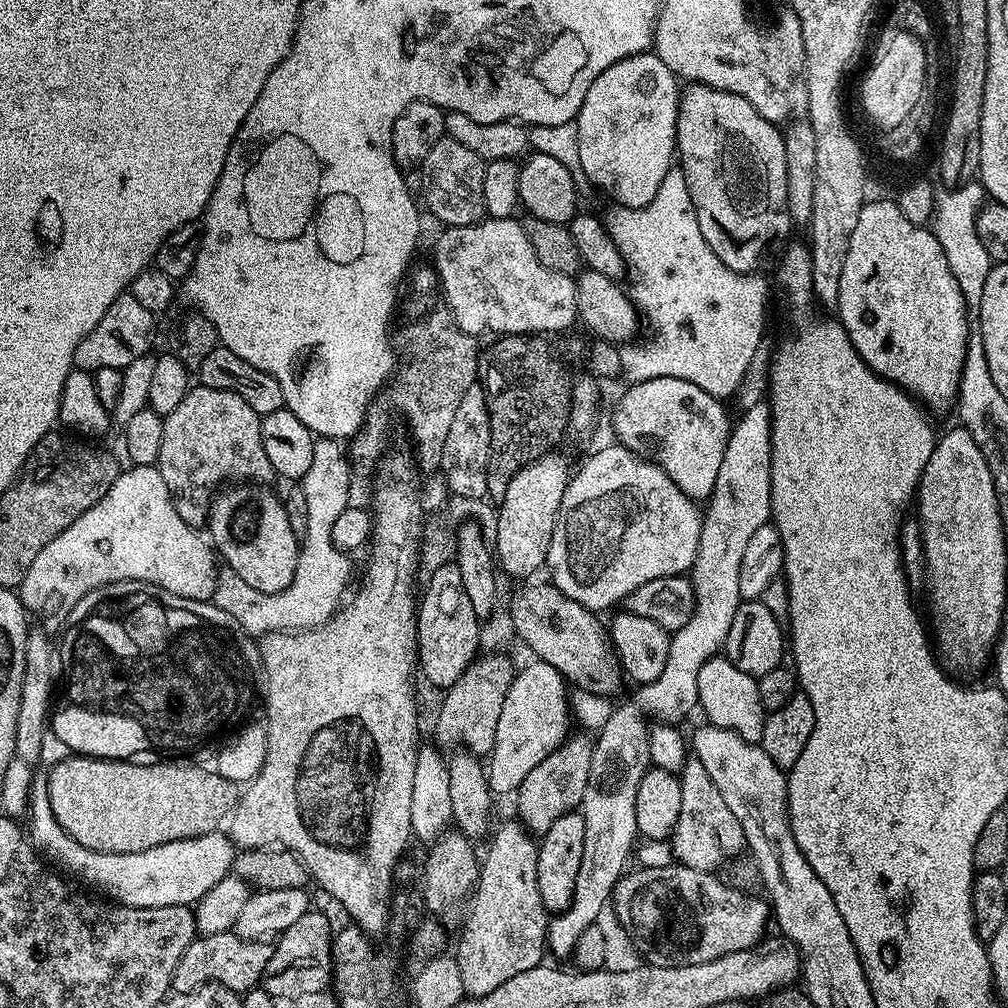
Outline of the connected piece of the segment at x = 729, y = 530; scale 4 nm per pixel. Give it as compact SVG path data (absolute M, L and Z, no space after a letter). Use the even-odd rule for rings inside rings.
M752 402L740 416L740 421L731 425L726 442L726 454L722 454L722 467L718 470L718 482L714 482L714 490L706 504L700 526L700 541L696 557L690 569L692 589L696 595L696 605L690 614L690 622L682 626L679 639L684 639L684 656L678 656L675 651L668 653L666 666L662 674L649 684L639 685L635 690L638 708L657 716L660 722L676 722L684 716L680 708L676 708L676 695L684 688L684 704L695 709L698 704L698 670L723 649L726 634L730 634L730 622L734 622L734 614L742 603L738 590L738 570L742 566L742 553L746 550L750 537L758 526L769 523L772 518L772 483L770 482L770 466L772 465L772 410L767 403ZM676 668L684 668L684 676Z

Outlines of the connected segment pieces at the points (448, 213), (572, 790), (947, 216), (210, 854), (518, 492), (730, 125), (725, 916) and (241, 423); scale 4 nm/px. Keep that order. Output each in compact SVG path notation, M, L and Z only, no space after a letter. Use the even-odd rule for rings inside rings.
M447 138L439 140L434 150L426 154L418 169L420 192L424 195L423 207L428 207L441 220L441 225L449 228L461 228L485 219L482 202L484 166L485 161L481 160L478 154L474 154L474 150L462 146L462 142L454 142Z
M569 735L554 751L546 754L546 758L542 758L542 762L538 762L538 766L534 766L526 778L522 778L520 787L514 793L515 815L533 837L543 838L546 830L550 830L550 825L562 818L562 814L575 812L581 807L590 773L594 740L591 735L580 735Z
M976 180L965 181L961 185L942 188L936 192L936 204L933 212L932 229L939 245L942 246L950 272L958 281L965 304L969 309L979 309L983 287L989 270L994 262L989 258L989 252L978 238L976 216L986 200L983 185Z
M40 770L32 773L27 820L26 832L31 843L49 861L57 860L65 868L65 873L73 872L74 875L81 876L86 883L97 884L105 892L105 897L131 908L195 905L216 883L233 871L233 841L219 831L178 842L166 842L162 846L154 846L141 852L95 852L82 846L74 838L70 838L70 834L64 832L54 818L48 801L46 776L43 771L40 773Z
M559 451L547 452L542 458L530 462L514 478L510 478L510 486L506 486L506 494L498 502L500 513L496 516L496 544L494 542L494 559L499 571L508 576L532 576L539 568L543 569L548 563L550 538L554 534L554 526L558 518L560 503L570 479L568 460L559 456Z
M689 83L679 93L677 106L676 150L678 167L684 172L686 186L690 190L690 202L694 202L694 214L698 218L698 230L706 238L706 246L722 258L732 272L752 274L764 260L764 251L775 240L784 240L794 228L788 212L786 198L786 146L784 133L771 124L746 98L704 83Z
M673 862L661 869L637 867L637 872L625 871L614 885L610 897L610 908L616 911L616 920L628 931L630 939L636 943L643 959L654 966L669 968L670 966L698 966L698 962L710 962L714 958L722 958L731 951L744 951L755 948L765 939L764 927L770 924L770 904L767 899L759 900L742 890L736 900L727 898L729 885L715 880L711 872L694 870L690 866Z
M203 386L189 387L186 398L164 417L162 450L158 450L154 466L162 474L162 482L166 482L166 490L170 490L174 510L178 510L182 522L195 529L207 525L212 501L225 482L273 479L270 458L266 458L262 446L261 419L246 398L230 390Z

